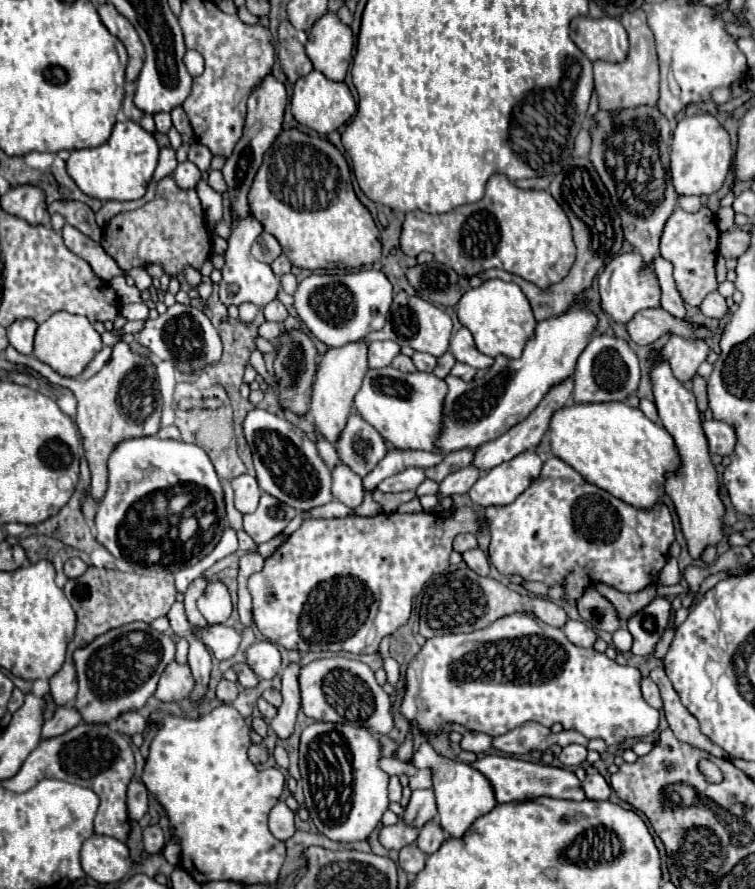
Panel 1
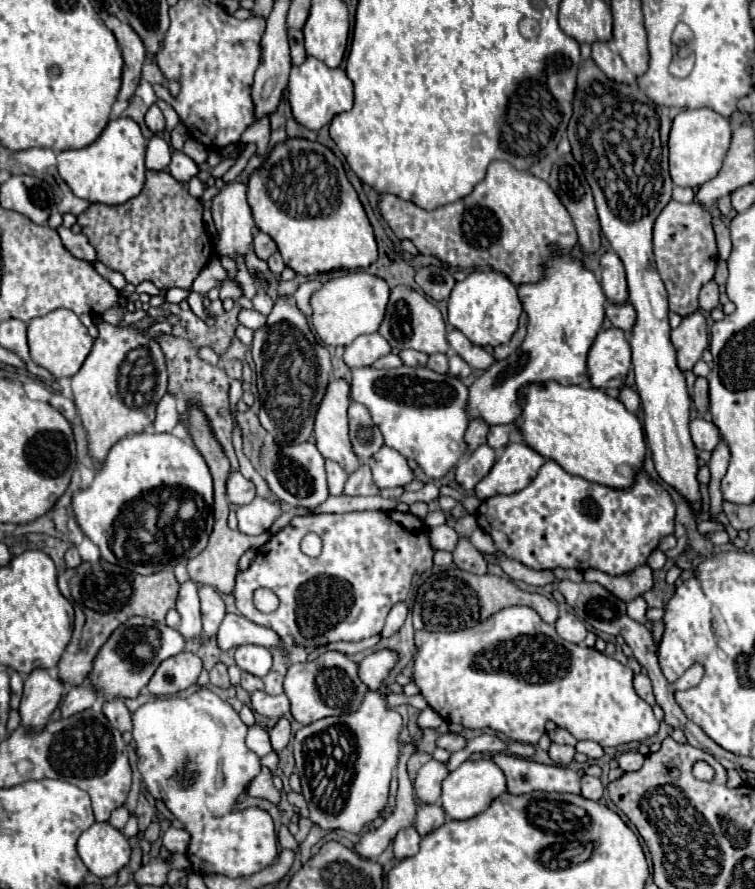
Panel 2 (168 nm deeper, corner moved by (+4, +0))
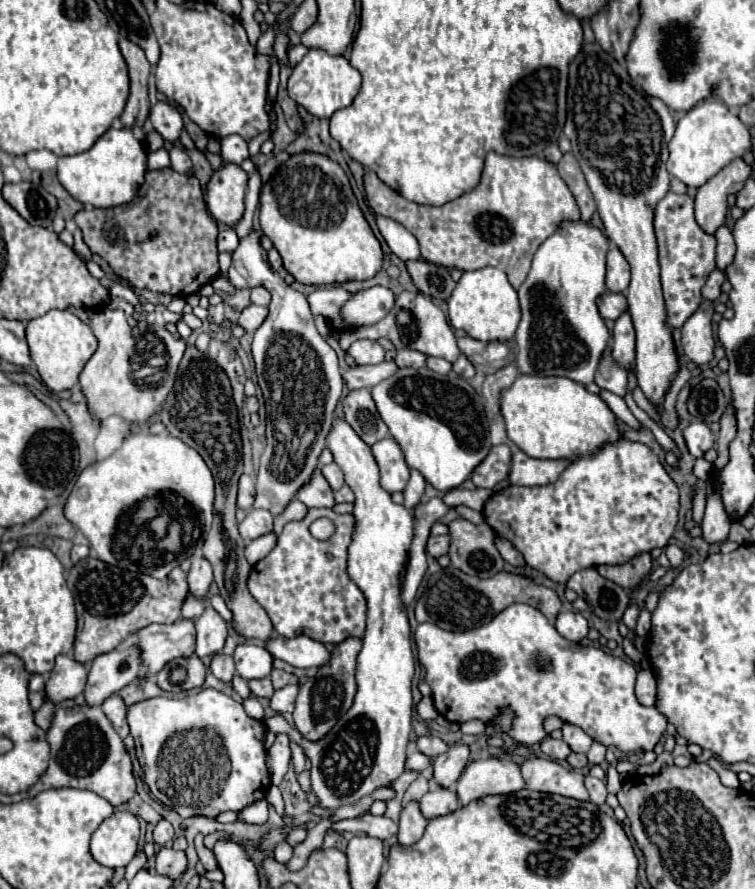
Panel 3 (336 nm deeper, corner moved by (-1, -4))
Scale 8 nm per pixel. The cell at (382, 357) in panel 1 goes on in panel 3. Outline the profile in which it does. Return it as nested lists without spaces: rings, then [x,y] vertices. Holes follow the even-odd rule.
[[[360,339],[354,341],[348,349],[348,355],[356,361],[356,365],[376,365],[384,361],[384,347],[378,341],[370,341],[370,339]]]

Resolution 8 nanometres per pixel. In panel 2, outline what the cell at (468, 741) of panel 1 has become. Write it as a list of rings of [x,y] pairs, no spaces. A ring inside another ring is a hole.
[[[445,733],[445,735],[437,737],[435,745],[441,747],[441,749],[447,749],[449,753],[455,753],[455,751],[465,747],[465,739],[461,735],[457,735],[457,733]]]

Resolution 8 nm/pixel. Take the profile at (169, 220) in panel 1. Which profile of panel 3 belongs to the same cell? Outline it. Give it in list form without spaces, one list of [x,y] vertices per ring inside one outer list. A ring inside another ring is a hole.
[[[172,169],[148,171],[144,185],[138,189],[136,199],[132,199],[130,203],[112,209],[84,209],[76,213],[74,221],[82,229],[84,243],[90,247],[90,251],[100,255],[116,275],[126,277],[138,289],[186,297],[190,293],[200,291],[200,287],[212,283],[212,279],[220,271],[216,251],[218,227],[214,217],[210,217],[206,209],[200,183],[194,177],[188,179],[186,175],[178,175]]]

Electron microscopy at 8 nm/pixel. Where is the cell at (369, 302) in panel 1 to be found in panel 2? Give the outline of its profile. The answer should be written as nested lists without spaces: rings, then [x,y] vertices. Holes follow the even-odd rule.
[[[349,273],[339,279],[331,279],[313,293],[311,307],[313,315],[309,317],[315,333],[325,345],[349,345],[353,339],[365,333],[375,333],[385,317],[385,307],[389,301],[389,285],[371,273]]]

